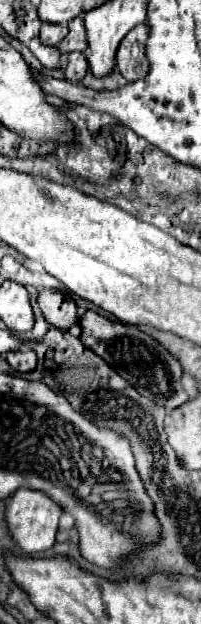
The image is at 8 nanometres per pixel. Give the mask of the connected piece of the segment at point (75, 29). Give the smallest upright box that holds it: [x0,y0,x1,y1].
[59,16,87,54]

